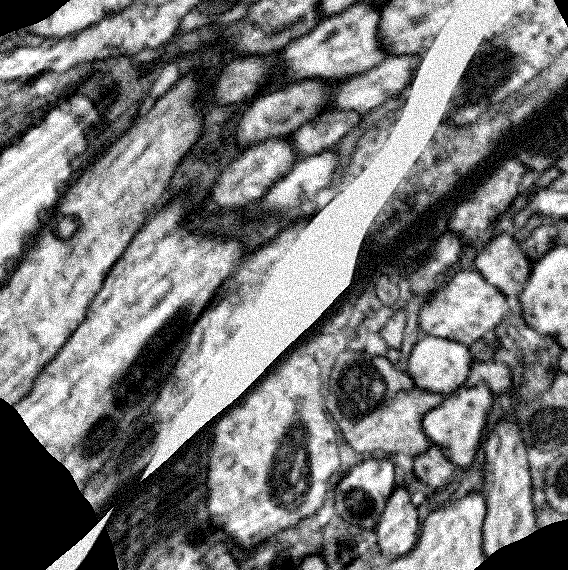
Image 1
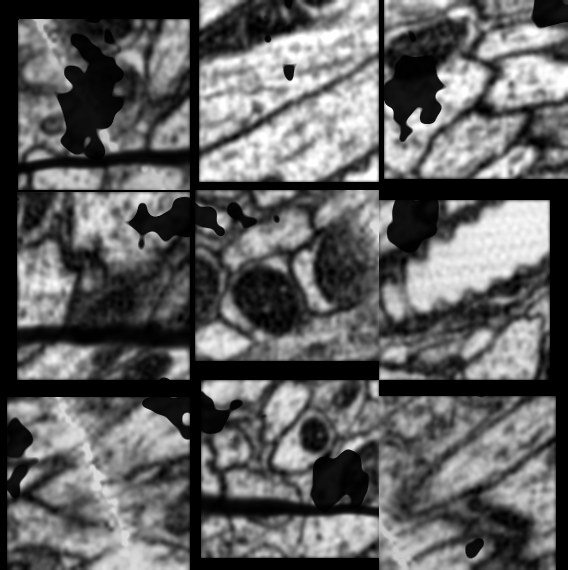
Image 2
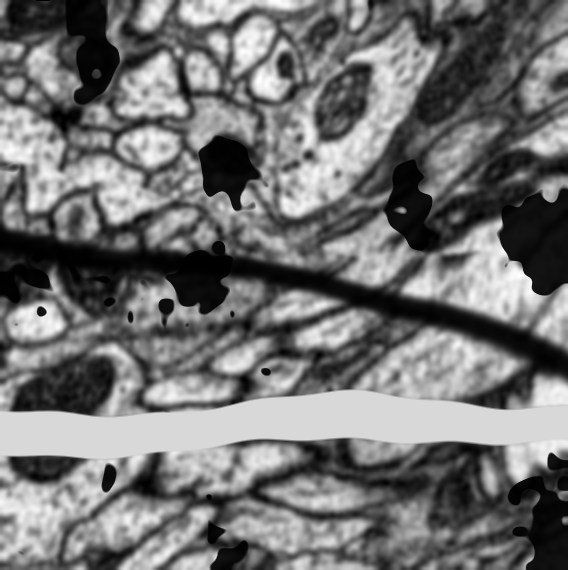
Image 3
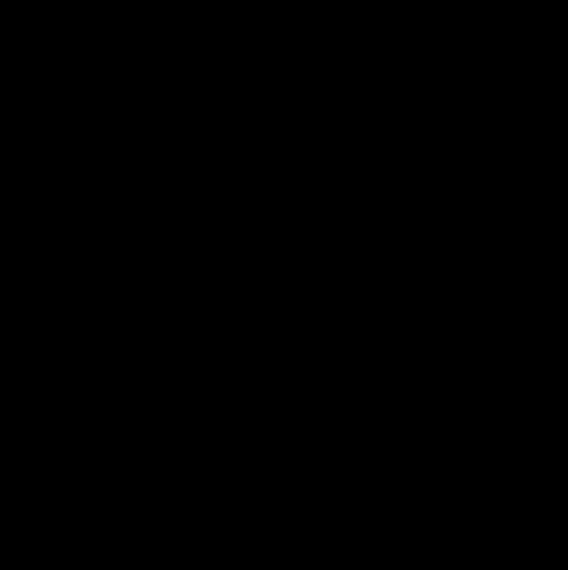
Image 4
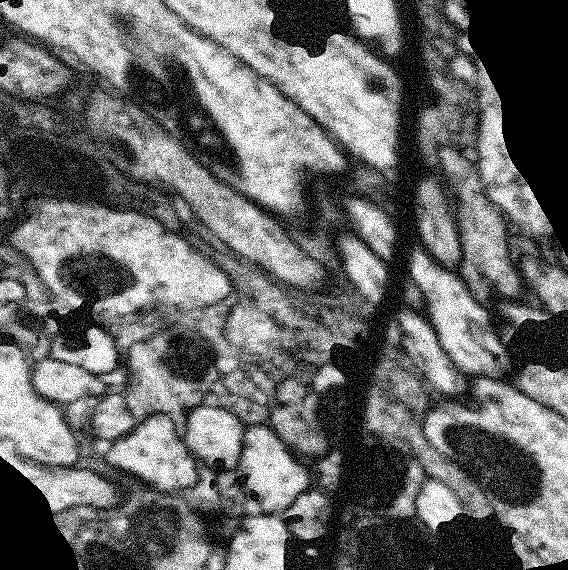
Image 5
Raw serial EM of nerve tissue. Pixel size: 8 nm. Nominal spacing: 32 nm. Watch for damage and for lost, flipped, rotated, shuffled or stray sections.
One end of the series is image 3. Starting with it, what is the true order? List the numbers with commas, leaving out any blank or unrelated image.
3, 5, 2, 1

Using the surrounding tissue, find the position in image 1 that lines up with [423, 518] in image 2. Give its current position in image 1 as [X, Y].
[283, 227]

